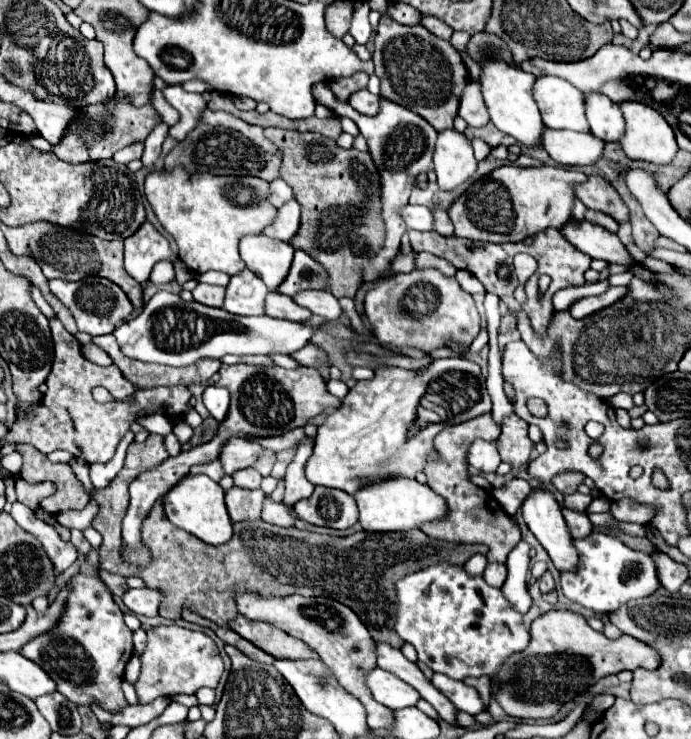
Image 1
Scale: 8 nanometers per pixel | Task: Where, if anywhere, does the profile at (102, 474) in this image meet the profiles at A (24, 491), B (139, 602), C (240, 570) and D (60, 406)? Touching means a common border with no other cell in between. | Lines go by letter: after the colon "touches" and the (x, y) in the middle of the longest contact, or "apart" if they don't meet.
A: apart
B: apart
C: touches (120, 468)
D: touches (114, 452)

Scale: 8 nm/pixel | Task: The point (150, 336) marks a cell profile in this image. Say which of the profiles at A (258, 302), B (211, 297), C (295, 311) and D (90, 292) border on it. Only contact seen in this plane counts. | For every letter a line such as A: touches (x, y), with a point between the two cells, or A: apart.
A: touches (241, 315)
B: touches (207, 305)
C: touches (286, 319)
D: touches (119, 324)

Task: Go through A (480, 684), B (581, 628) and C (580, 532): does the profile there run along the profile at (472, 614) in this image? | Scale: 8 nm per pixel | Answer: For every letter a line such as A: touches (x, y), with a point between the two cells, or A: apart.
A: touches (476, 676)
B: touches (512, 654)
C: apart

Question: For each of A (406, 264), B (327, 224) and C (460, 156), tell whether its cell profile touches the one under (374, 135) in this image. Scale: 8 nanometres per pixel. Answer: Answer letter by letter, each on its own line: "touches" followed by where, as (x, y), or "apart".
A: touches (392, 260)
B: touches (381, 213)
C: touches (433, 151)

